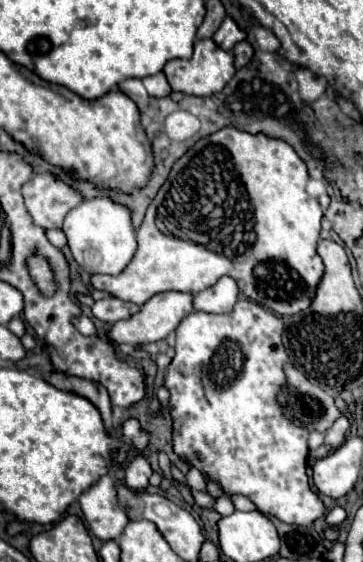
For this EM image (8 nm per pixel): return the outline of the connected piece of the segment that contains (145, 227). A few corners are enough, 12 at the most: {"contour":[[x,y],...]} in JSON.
{"contour":[[224,127],[174,163],[138,251],[144,305],[228,275],[282,317],[324,275],[290,145]]}

